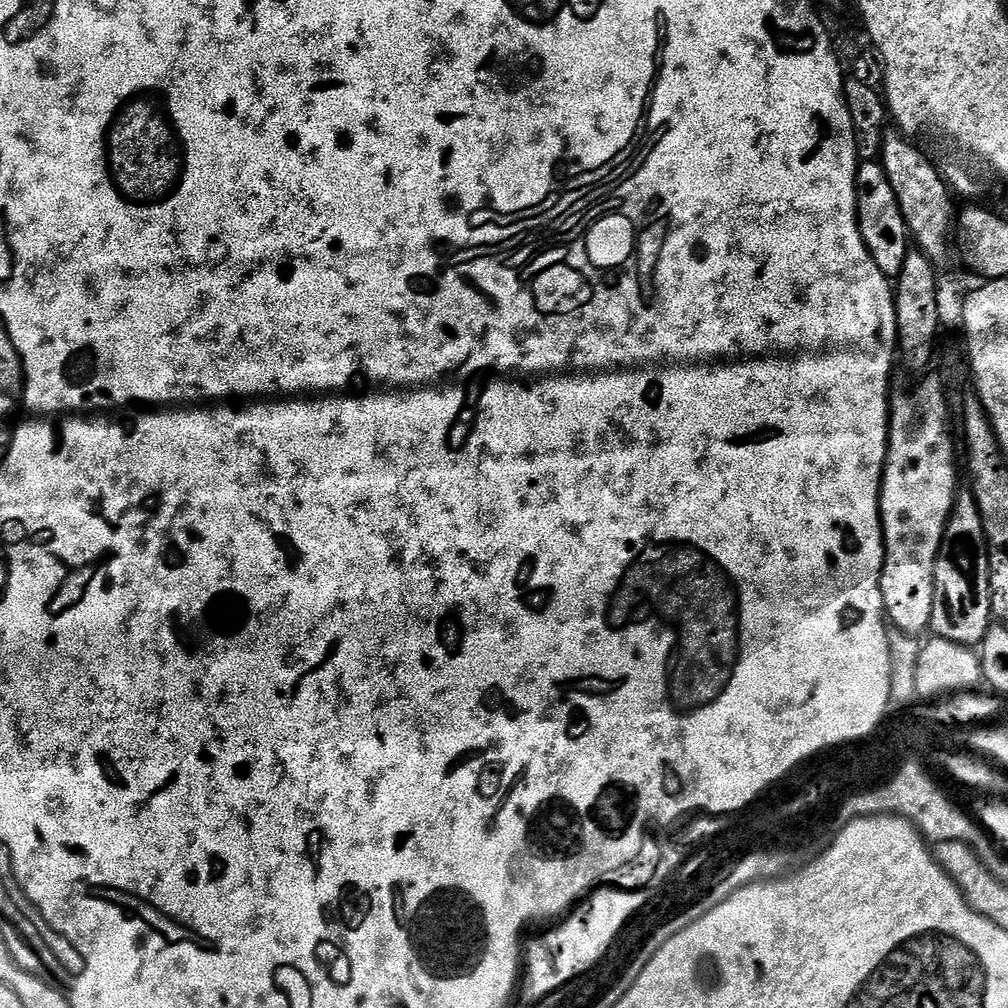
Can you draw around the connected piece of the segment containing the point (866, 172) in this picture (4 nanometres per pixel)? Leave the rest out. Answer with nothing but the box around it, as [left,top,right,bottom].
[856,162,910,278]

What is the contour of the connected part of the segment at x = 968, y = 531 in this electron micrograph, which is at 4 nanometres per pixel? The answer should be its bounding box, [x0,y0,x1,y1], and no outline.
[930,490,993,646]

